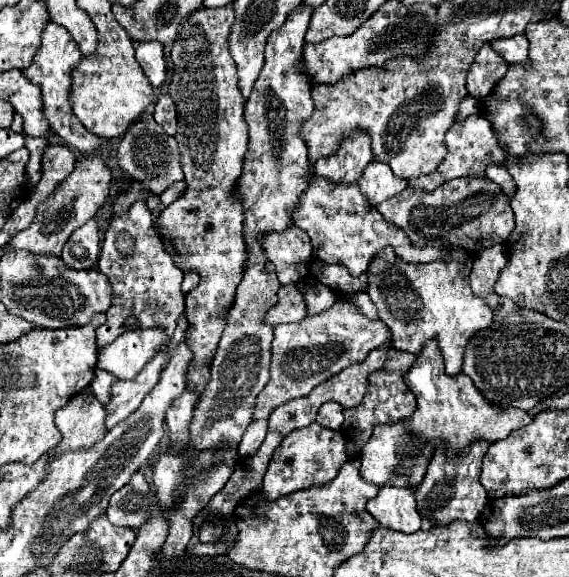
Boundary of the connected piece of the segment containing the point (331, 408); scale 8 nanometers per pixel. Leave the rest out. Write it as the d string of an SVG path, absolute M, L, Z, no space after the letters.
M327 401L325 405L319 407L319 413L317 413L317 423L323 425L323 427L329 427L329 429L341 429L341 423L343 423L343 409L339 405L335 405L333 401Z

